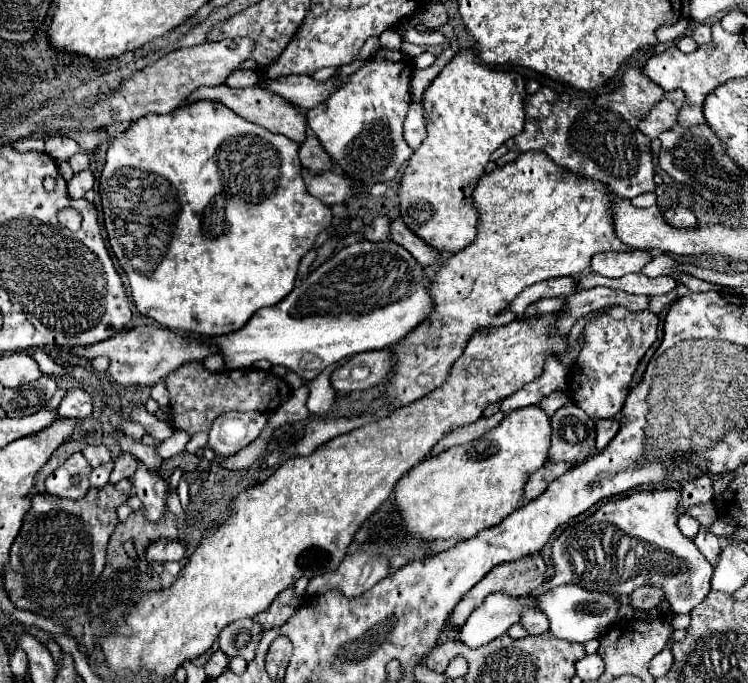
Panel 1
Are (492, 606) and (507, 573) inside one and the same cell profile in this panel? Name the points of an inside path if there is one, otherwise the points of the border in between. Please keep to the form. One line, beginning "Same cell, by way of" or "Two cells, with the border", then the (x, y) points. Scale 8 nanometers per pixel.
Two cells, with the border (459, 628), (466, 623), (471, 613), (483, 604), (485, 597), (494, 592), (507, 592), (512, 596), (527, 596)

